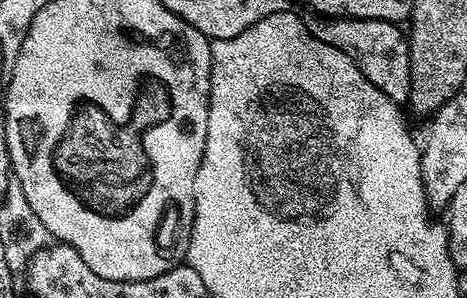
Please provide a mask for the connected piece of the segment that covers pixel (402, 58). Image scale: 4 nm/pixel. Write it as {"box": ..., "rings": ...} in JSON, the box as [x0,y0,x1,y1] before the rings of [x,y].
{"box":[310,16,410,103],"rings":[[[324,16],[320,22],[311,23],[310,29],[314,37],[346,52],[350,60],[391,102],[407,103],[410,92],[410,52],[405,31],[395,22],[378,20],[377,18],[346,18],[343,16]]]}

